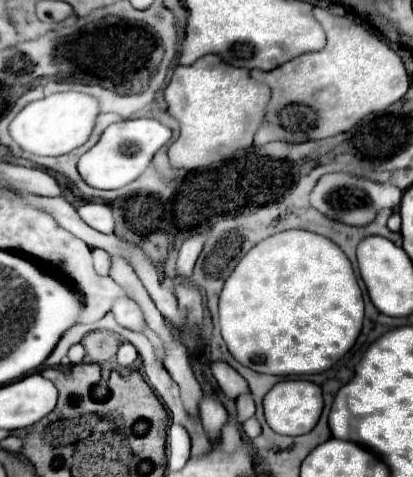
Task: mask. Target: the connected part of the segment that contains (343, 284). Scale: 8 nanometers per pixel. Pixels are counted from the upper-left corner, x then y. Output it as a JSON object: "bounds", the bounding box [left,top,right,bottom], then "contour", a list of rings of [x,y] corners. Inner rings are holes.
{"bounds":[220,231,364,375],"contour":[[[310,231],[276,233],[250,249],[220,293],[220,331],[228,351],[242,365],[268,375],[314,375],[330,369],[356,343],[364,321],[364,301],[346,253],[328,237]]]}

